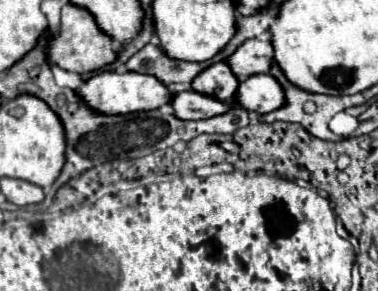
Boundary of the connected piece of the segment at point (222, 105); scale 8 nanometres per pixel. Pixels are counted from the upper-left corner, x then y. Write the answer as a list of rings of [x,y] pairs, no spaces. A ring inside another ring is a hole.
[[[185,91],[177,93],[173,99],[175,107],[175,117],[179,119],[209,119],[219,113],[225,113],[227,109],[233,109],[237,103],[235,101],[219,101],[217,97],[209,97],[197,91]]]

